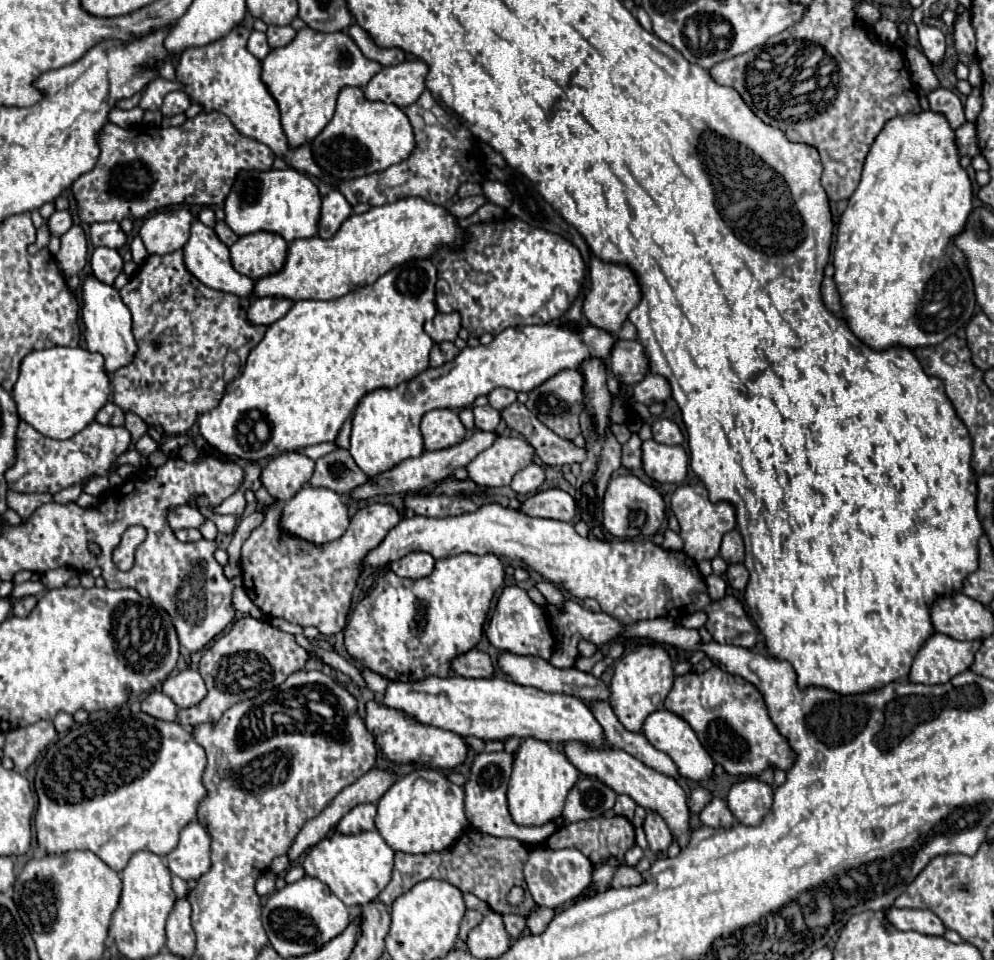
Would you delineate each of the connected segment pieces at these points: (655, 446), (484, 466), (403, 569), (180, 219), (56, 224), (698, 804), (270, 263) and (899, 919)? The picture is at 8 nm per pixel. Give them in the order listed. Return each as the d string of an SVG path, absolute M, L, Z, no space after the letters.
M646 440L642 444L642 462L646 474L656 482L680 484L688 474L688 454L682 446L668 446L658 444L656 440Z
M498 436L494 446L478 454L468 466L468 476L480 486L508 486L514 474L532 464L536 450L530 442L516 436Z
M410 552L404 558L390 564L392 572L402 578L424 578L434 570L434 558L428 552Z
M184 207L158 212L142 224L140 238L148 254L170 254L184 248L196 216Z
M60 210L60 212L54 212L48 220L46 220L46 226L50 230L50 236L62 236L64 232L70 230L72 226L72 216L68 210Z
M696 788L696 790L692 790L692 794L690 794L688 806L690 806L690 810L692 810L694 814L698 814L698 812L710 802L710 798L712 798L712 792L710 792L710 790L706 790L706 788Z
M254 232L242 236L230 248L234 270L250 276L252 280L280 272L286 262L286 252L288 242L274 232Z
M890 906L884 914L884 922L894 926L896 930L902 930L902 932L916 930L920 934L930 934L930 936L942 936L946 932L942 920L930 910Z

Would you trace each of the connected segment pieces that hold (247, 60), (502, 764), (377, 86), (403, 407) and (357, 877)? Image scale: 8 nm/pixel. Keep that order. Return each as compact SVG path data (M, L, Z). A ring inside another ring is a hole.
M236 26L228 36L220 38L208 46L184 50L180 56L180 64L176 66L176 78L186 86L186 94L190 96L190 100L202 104L204 112L216 110L216 112L226 114L240 134L246 134L248 138L254 138L254 140L270 146L270 150L276 156L284 156L284 160L298 172L306 172L306 174L322 178L330 184L338 184L336 178L330 178L314 162L310 144L292 148L286 142L286 134L284 134L282 122L280 122L280 108L260 78L262 64L246 48L248 36L250 36L250 32L244 26Z
M480 752L474 756L474 764L470 766L470 776L464 784L464 806L466 806L466 818L472 826L482 830L484 834L490 836L500 836L500 838L516 838L528 844L534 842L544 842L552 832L554 824L550 826L518 826L512 818L507 804L507 787L510 772L512 772L512 754L508 752Z
M408 60L396 66L382 68L364 88L368 100L380 100L406 108L424 92L428 66L422 60Z
M532 324L506 328L488 346L464 348L452 362L428 368L398 388L380 388L366 394L354 412L350 454L360 470L374 478L424 452L420 420L426 412L436 408L466 408L478 396L486 396L500 386L516 392L530 392L560 370L580 368L580 364L590 358L606 362L608 368L614 342L614 334L592 324Z
M378 830L360 832L356 836L330 834L320 840L304 860L304 870L308 876L324 882L346 906L364 906L374 900L390 882L394 862L394 850L384 842Z

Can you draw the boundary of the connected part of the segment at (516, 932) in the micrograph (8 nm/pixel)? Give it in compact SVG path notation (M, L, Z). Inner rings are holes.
M506 914L506 916L504 916L504 928L506 928L508 936L510 936L512 940L516 940L516 938L520 938L522 932L526 930L526 920L524 920L522 916L516 916L516 914Z

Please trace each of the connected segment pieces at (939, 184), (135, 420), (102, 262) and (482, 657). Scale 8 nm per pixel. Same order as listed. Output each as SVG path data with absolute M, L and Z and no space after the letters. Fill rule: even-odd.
M932 110L890 120L866 156L862 180L838 224L832 264L834 282L842 298L840 318L872 350L888 350L898 344L910 350L934 346L950 338L960 326L966 326L974 314L972 278L964 254L952 244L952 238L964 230L966 218L972 212L972 182L958 160L954 130L942 114ZM952 288L952 312L920 312L924 306L944 302Z
M126 414L126 428L130 430L130 434L132 434L134 442L136 442L140 436L144 436L144 434L146 434L148 424L146 424L146 422L142 422L142 418L138 418L136 414Z
M96 248L92 254L92 272L106 284L114 284L116 276L123 270L124 261L120 254L112 248Z
M470 650L458 656L452 664L452 672L464 678L492 678L494 676L494 662L482 650Z

